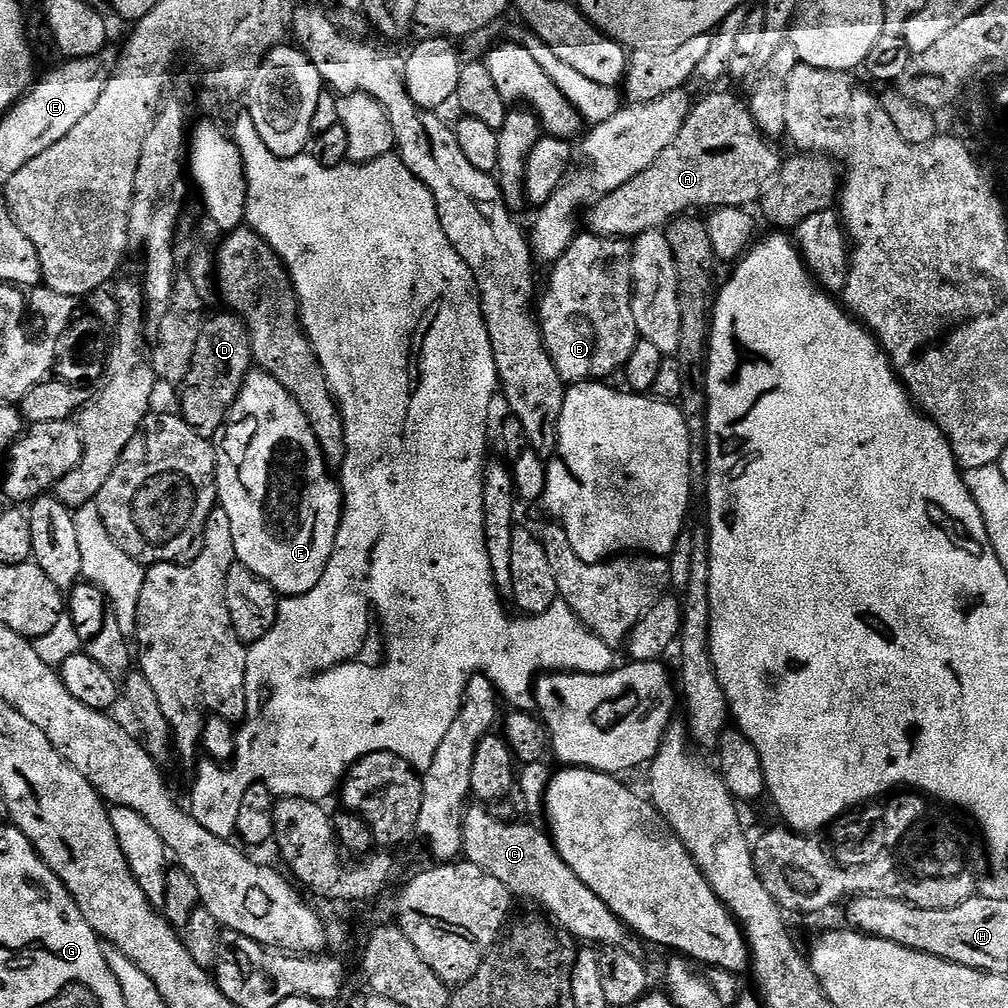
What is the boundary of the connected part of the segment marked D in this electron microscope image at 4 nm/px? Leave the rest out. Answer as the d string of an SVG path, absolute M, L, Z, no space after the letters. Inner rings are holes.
M227 315L216 316L213 320L212 317L205 319L202 330L198 334L198 346L194 346L194 356L190 362L190 368L184 378L184 383L178 388L178 392L180 392L178 415L184 419L186 426L190 426L190 430L209 438L215 437L220 427L223 426L228 411L234 406L234 402L242 390L245 378L254 368L252 338L248 335L248 327L239 316Z

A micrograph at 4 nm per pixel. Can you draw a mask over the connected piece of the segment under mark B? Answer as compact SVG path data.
M589 235L587 239L577 238L573 240L571 246L562 254L562 258L558 258L555 264L551 265L552 281L548 284L548 293L545 296L543 293L538 304L538 319L540 329L544 334L544 344L548 347L548 353L552 355L552 361L558 374L566 382L600 382L608 378L604 376L610 375L611 372L619 373L630 358L630 354L634 354L634 346L638 339L636 323L634 322L634 306L632 305L634 295L632 290L632 244L624 238L601 238Z

